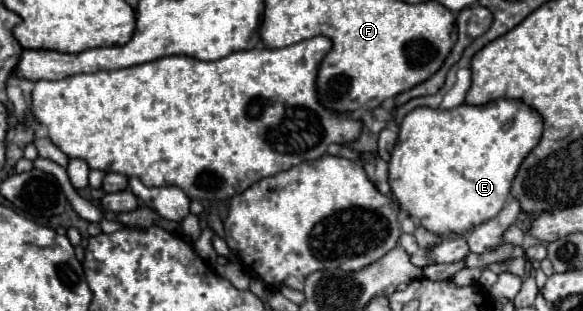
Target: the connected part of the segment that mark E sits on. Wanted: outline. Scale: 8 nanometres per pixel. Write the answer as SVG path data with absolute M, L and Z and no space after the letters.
M496 99L486 105L460 105L454 109L432 109L418 107L410 111L398 133L392 159L388 163L388 183L392 195L398 199L400 207L420 219L420 225L432 233L468 233L472 227L494 219L508 195L512 181L528 157L528 153L538 145L544 131L542 115L518 99Z

